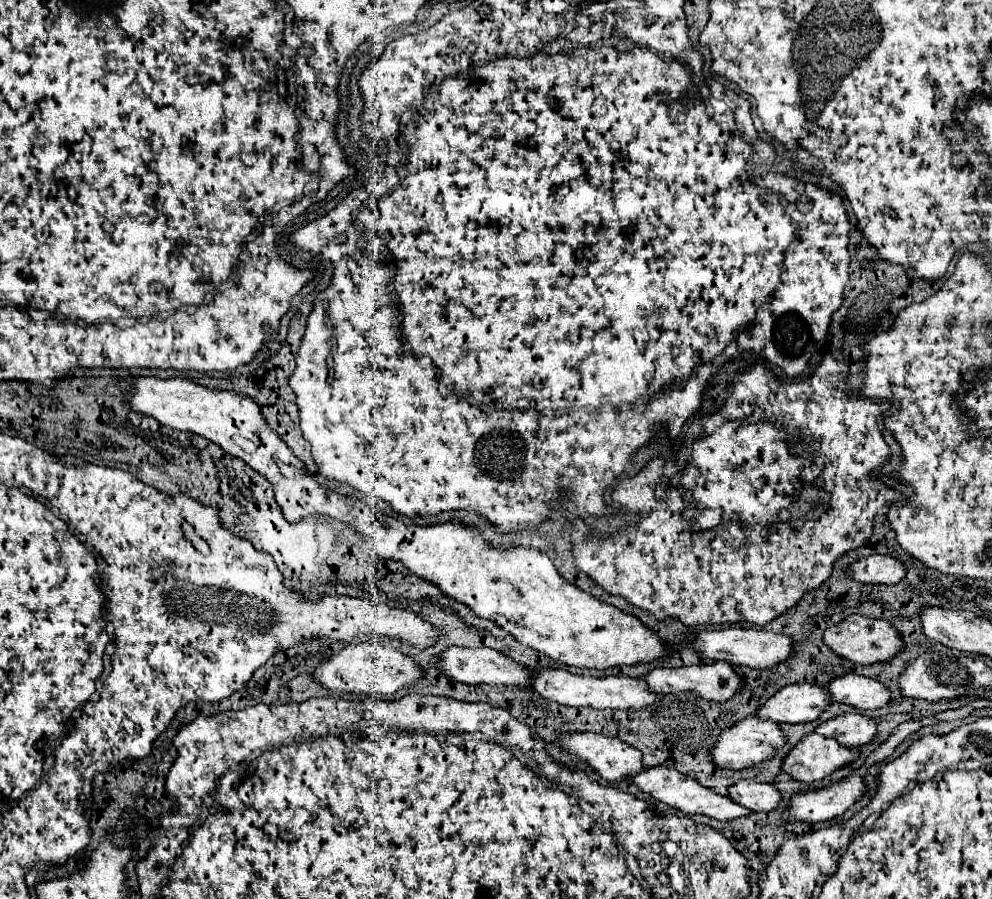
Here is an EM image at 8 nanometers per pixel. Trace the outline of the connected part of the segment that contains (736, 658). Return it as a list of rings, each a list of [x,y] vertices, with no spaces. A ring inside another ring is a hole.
[[[726,628],[720,632],[700,632],[700,634],[692,636],[692,644],[706,658],[724,660],[732,666],[750,666],[750,668],[762,668],[762,670],[782,664],[792,654],[792,638],[790,636],[756,630],[756,628],[748,628],[748,630],[746,628]]]

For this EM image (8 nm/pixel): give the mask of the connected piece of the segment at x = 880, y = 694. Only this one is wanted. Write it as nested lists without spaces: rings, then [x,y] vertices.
[[[858,674],[834,678],[828,684],[828,690],[834,702],[850,704],[858,710],[878,710],[892,702],[892,694],[882,682]]]

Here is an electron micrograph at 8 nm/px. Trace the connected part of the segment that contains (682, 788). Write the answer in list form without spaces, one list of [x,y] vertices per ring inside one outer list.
[[[656,766],[656,768],[648,768],[648,770],[642,770],[640,774],[636,774],[634,778],[630,778],[630,782],[634,782],[642,792],[654,796],[656,800],[692,816],[692,814],[704,814],[704,816],[710,816],[710,818],[716,818],[716,820],[736,820],[736,818],[742,818],[742,816],[748,816],[752,812],[748,812],[748,808],[732,802],[728,796],[722,796],[722,794],[716,794],[714,790],[698,784],[694,778],[688,778],[684,774],[680,774],[678,770],[670,770],[670,768],[664,768],[664,766]]]

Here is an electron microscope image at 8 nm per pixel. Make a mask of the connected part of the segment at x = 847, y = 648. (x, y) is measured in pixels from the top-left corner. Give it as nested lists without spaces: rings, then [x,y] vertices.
[[[860,614],[848,616],[844,622],[830,626],[824,634],[824,642],[838,656],[842,656],[854,664],[860,664],[860,666],[890,662],[894,656],[898,656],[904,650],[902,636],[900,636],[900,632],[896,632],[896,628],[892,628],[892,624],[888,624],[886,620],[870,620],[870,618],[860,616]]]

